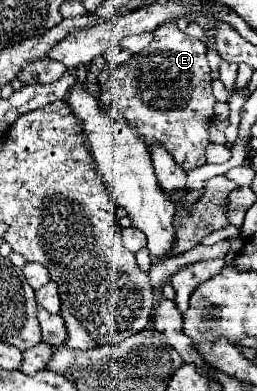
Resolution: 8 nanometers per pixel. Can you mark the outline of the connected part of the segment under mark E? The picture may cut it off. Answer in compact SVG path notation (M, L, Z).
M164 22L154 30L154 38L148 48L140 50L134 54L128 62L118 66L110 80L102 88L102 106L108 110L108 114L118 114L122 116L142 138L146 146L160 144L166 148L166 152L186 170L194 170L202 164L206 164L206 146L210 144L208 140L208 126L214 118L214 104L216 98L212 94L210 86L210 66L206 60L206 44L200 42L198 38L192 38L184 34L174 22Z

